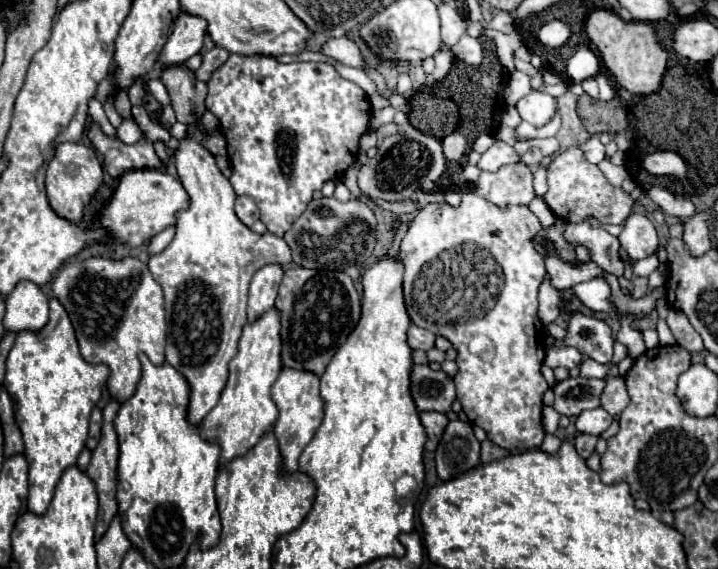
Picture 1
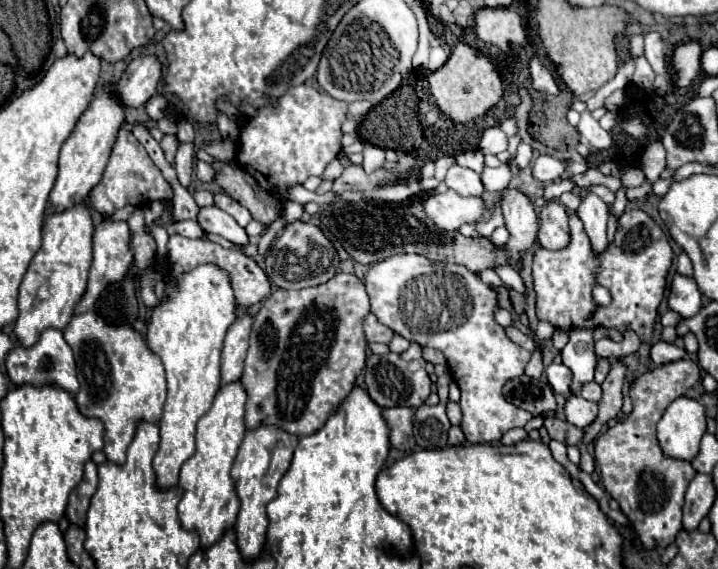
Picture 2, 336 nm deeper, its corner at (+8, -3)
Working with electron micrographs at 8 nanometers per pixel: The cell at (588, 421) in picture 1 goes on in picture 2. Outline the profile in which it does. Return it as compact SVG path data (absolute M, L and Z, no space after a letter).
M581 395L567 397L565 403L565 419L581 429L585 429L589 423L593 423L597 417L597 403L583 399Z

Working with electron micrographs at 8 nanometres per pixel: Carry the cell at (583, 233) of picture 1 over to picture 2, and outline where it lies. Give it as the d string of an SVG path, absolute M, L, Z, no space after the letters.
M547 201L541 209L537 239L545 249L563 249L569 243L567 211L559 201Z

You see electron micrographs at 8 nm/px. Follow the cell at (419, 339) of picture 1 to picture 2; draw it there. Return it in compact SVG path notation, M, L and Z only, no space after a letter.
M367 313L367 317L363 319L363 331L365 331L365 339L371 343L371 341L377 341L377 343L389 343L391 337L393 337L393 331L379 323L377 317L373 313Z

